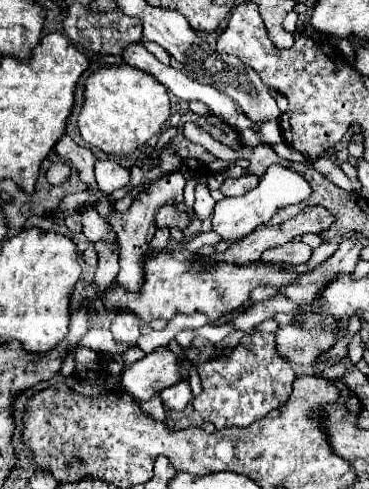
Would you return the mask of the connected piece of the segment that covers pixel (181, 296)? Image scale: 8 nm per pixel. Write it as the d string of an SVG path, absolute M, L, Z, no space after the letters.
M213 230L198 235L196 239L182 243L180 249L172 253L158 253L156 257L150 255L146 261L146 285L142 285L142 293L134 297L134 293L122 293L122 289L110 289L104 293L104 303L110 309L128 307L138 313L144 323L154 319L170 319L176 313L204 313L210 323L226 323L222 315L226 311L234 311L244 303L250 303L250 289L258 285L288 285L298 277L298 273L288 273L282 265L210 265L210 269L202 269L202 273L190 273L190 265L200 261L196 251L205 245L215 245L221 237Z

